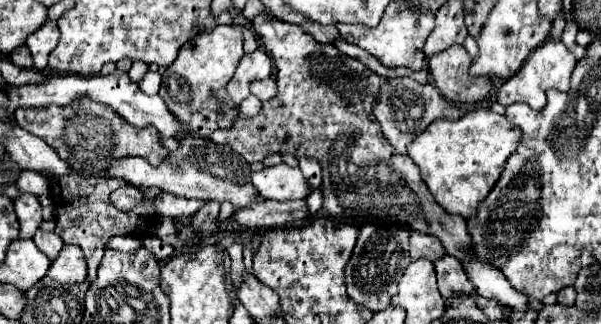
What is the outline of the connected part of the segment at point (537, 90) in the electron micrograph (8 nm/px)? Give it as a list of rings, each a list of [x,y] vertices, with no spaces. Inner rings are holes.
[[[547,40],[545,44],[541,44],[523,64],[523,68],[509,80],[505,80],[501,92],[497,94],[497,102],[503,106],[511,106],[515,102],[525,102],[529,104],[533,110],[541,110],[547,104],[547,96],[545,92],[549,88],[567,92],[569,90],[569,78],[571,72],[575,68],[575,56],[567,50],[567,46],[563,42],[551,42]]]

